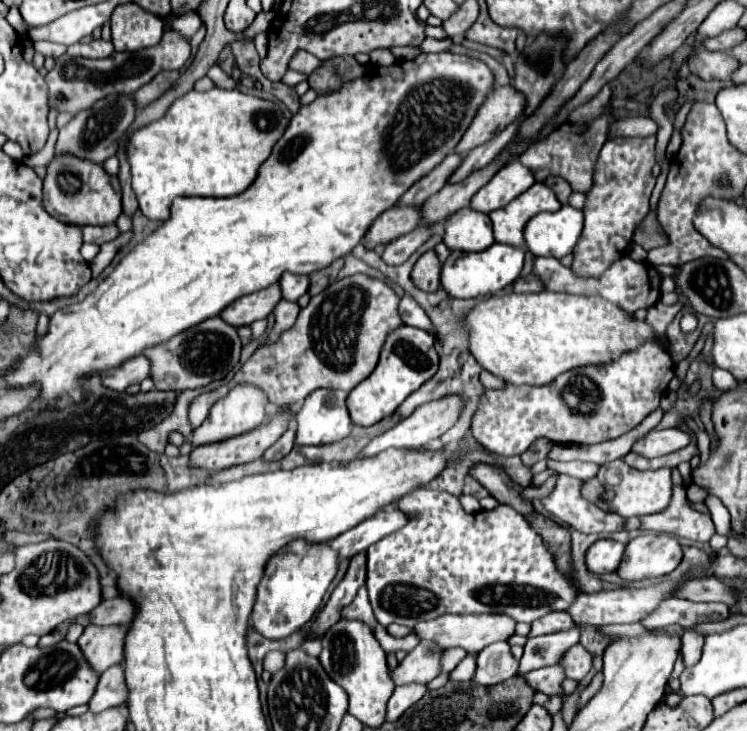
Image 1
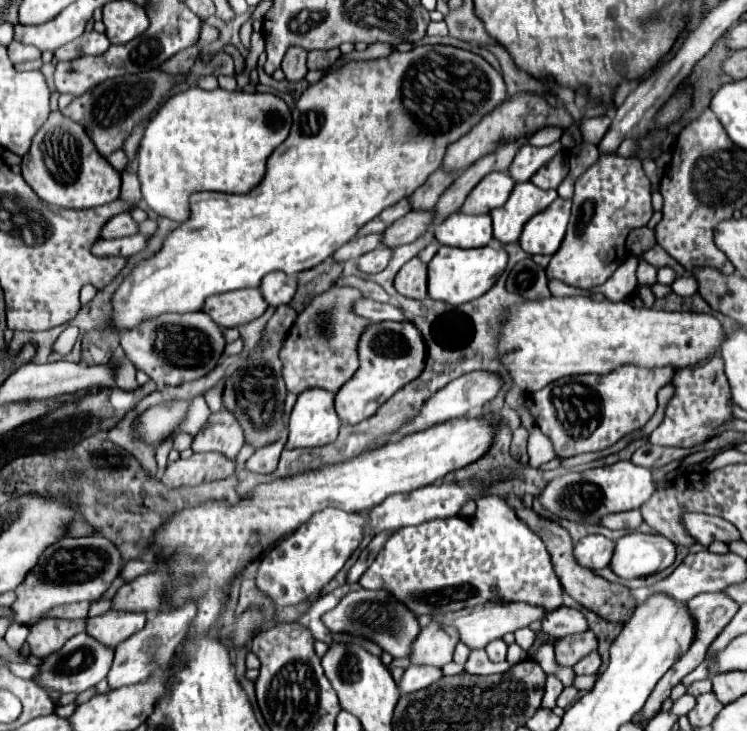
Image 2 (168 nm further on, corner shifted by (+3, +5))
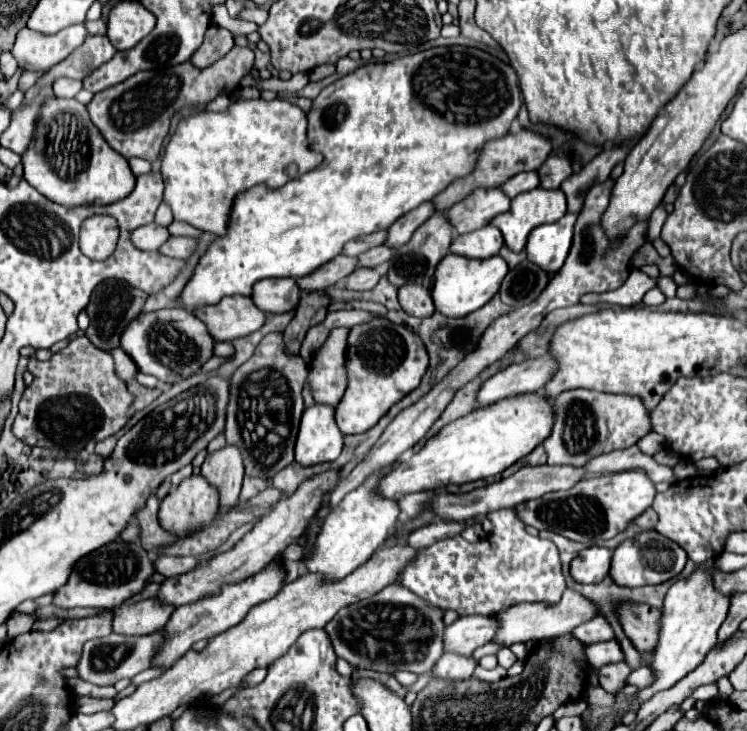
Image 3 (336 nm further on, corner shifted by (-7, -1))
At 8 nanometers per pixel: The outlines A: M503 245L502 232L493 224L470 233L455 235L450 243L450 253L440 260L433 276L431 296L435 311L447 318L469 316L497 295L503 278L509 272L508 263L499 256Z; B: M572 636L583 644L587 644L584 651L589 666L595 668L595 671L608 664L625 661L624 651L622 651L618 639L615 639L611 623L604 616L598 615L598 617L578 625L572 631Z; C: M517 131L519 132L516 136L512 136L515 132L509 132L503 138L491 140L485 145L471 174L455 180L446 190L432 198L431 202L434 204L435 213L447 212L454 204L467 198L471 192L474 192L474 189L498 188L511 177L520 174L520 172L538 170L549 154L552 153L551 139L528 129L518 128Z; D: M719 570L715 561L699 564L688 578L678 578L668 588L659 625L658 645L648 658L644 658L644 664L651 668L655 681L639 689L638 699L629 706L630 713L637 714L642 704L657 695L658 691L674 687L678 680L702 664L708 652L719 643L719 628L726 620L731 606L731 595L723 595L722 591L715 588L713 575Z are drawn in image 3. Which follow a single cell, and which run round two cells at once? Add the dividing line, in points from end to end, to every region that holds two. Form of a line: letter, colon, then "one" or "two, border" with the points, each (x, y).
A: two, border (450, 253), (458, 253), (472, 258), (498, 255)
B: two, border (614, 639), (596, 641), (587, 645)
C: one
D: one

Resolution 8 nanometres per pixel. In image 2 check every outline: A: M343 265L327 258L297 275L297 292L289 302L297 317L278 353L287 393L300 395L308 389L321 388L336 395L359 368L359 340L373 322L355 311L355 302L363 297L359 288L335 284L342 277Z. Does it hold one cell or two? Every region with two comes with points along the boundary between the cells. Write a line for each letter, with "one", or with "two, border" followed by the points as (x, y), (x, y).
A: two, border (334, 282), (329, 288), (318, 293), (297, 313)

